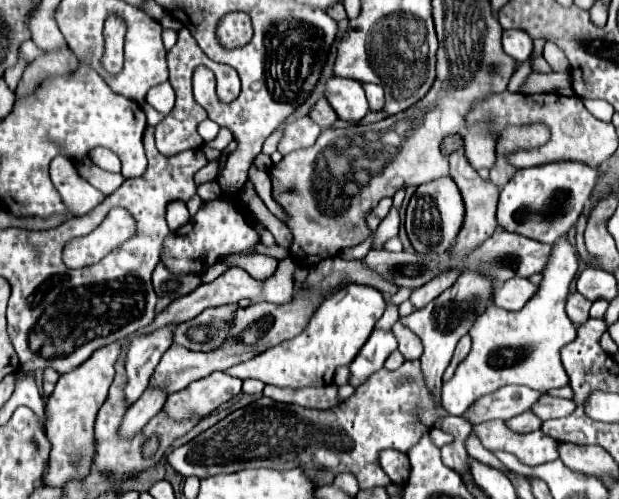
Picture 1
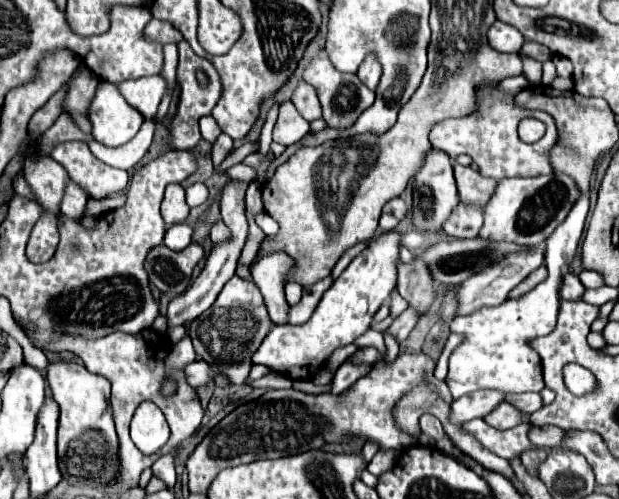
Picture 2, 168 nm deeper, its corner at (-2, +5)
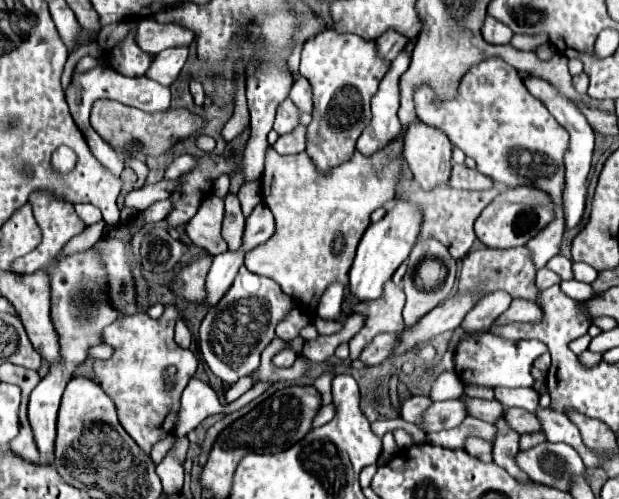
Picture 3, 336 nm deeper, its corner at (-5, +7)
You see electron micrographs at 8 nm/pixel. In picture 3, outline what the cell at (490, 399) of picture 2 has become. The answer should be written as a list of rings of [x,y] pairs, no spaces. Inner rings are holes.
[[[442,400],[432,402],[422,416],[424,416],[424,432],[438,432],[458,426],[466,416],[466,408],[462,400]]]

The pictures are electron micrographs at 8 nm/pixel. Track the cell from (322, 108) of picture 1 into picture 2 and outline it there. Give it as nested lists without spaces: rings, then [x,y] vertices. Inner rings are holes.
[[[301,82],[297,86],[297,90],[293,94],[293,104],[305,120],[313,122],[313,120],[321,118],[321,102],[319,102],[313,86],[309,86],[307,82]]]

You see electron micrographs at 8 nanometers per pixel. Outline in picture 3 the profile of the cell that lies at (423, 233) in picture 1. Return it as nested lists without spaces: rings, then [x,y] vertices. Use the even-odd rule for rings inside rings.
[[[416,120],[404,132],[402,152],[414,180],[424,190],[448,184],[452,170],[452,142],[444,136],[444,132]]]

